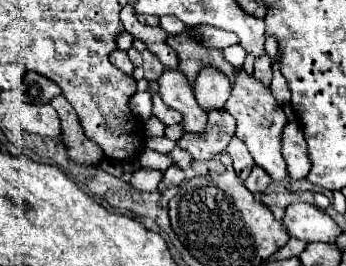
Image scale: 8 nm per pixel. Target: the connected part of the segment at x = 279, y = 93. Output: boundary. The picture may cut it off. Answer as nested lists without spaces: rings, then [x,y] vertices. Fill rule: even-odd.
[[[279,56],[273,65],[273,78],[270,89],[277,102],[281,105],[290,103],[291,91],[287,85],[287,81],[279,69]]]

